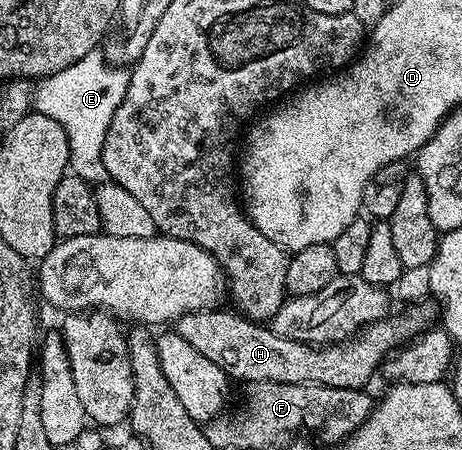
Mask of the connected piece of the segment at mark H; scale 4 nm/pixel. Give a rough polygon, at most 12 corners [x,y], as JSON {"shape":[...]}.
{"shape":[[430,300],[309,346],[233,309],[176,332],[227,378],[361,390],[436,322]]}

